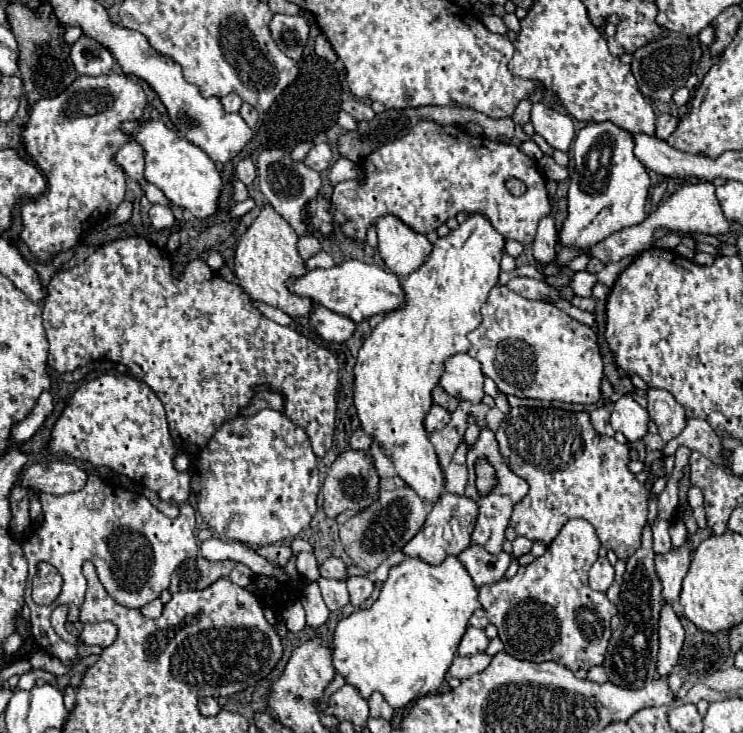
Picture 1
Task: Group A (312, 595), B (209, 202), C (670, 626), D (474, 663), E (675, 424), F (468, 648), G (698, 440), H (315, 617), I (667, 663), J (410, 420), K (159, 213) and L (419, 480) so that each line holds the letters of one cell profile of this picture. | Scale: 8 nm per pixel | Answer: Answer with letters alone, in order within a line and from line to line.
A H
B
C I
D
E
F
G
J L
K

